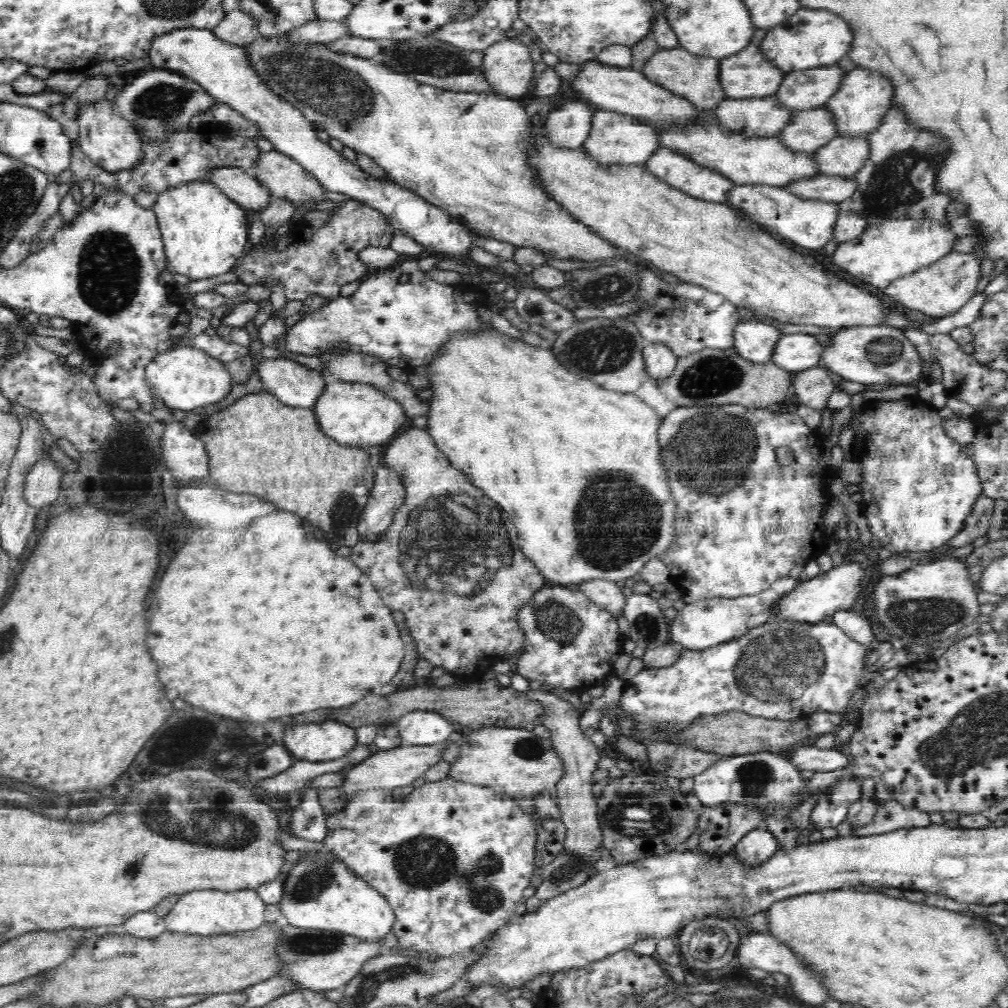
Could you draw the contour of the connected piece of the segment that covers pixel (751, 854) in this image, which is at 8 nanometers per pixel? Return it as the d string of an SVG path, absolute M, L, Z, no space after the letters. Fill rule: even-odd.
M755 828L735 844L732 854L738 864L746 865L746 869L760 869L778 851L778 843L772 833Z

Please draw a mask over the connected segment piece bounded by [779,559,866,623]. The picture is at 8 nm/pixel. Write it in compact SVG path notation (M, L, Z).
M844 560L839 562L830 571L817 575L799 584L791 593L788 593L779 604L779 616L797 619L800 622L820 622L825 616L830 616L838 610L846 610L854 606L860 598L862 584L864 584L866 570L860 562Z

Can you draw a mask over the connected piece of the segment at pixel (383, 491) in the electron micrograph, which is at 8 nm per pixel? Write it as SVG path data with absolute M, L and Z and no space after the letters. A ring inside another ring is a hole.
M385 463L378 466L375 469L374 487L358 521L359 538L378 539L404 504L406 493L402 476L392 466Z

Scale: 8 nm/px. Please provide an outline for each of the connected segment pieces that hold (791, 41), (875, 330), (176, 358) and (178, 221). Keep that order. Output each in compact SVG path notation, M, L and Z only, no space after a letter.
M800 8L787 20L769 29L760 44L766 58L777 63L786 73L838 63L849 56L854 44L854 28L838 14L822 8Z
M872 324L872 326L852 326L841 328L841 330L831 338L832 343L825 348L825 356L821 366L831 369L844 378L857 380L865 385L873 384L912 384L922 383L924 373L928 371L928 364L921 358L917 346L904 337L903 329L883 324Z
M174 346L159 351L148 360L145 368L146 382L158 404L186 411L214 404L216 400L228 394L233 382L231 377L227 362L198 346Z
M191 179L166 186L166 190L158 192L153 209L158 216L166 256L178 274L185 274L191 280L218 276L234 270L235 266L247 255L250 220L248 220L246 209L224 194L217 183Z

